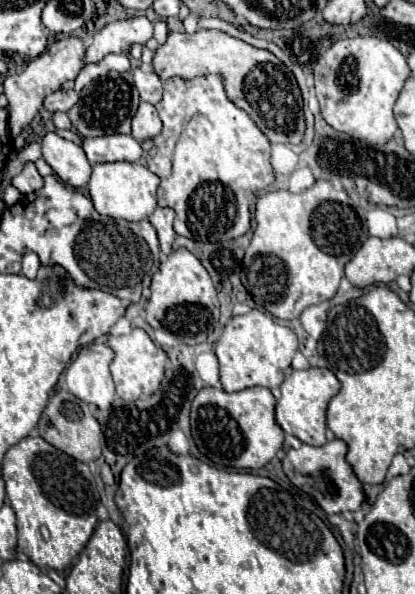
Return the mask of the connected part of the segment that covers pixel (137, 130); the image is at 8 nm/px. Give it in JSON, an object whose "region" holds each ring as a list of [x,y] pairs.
{"region":[[[140,102],[136,116],[132,118],[132,136],[142,142],[146,138],[154,138],[162,130],[162,120],[156,108],[148,102]]]}

